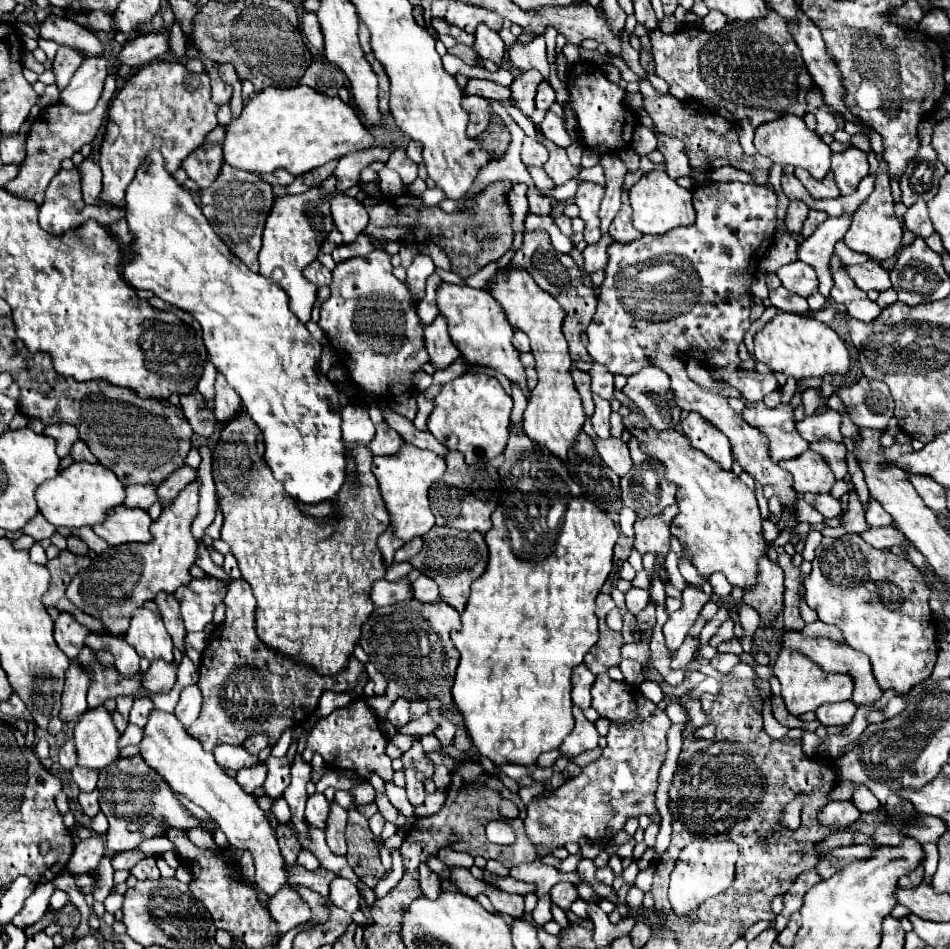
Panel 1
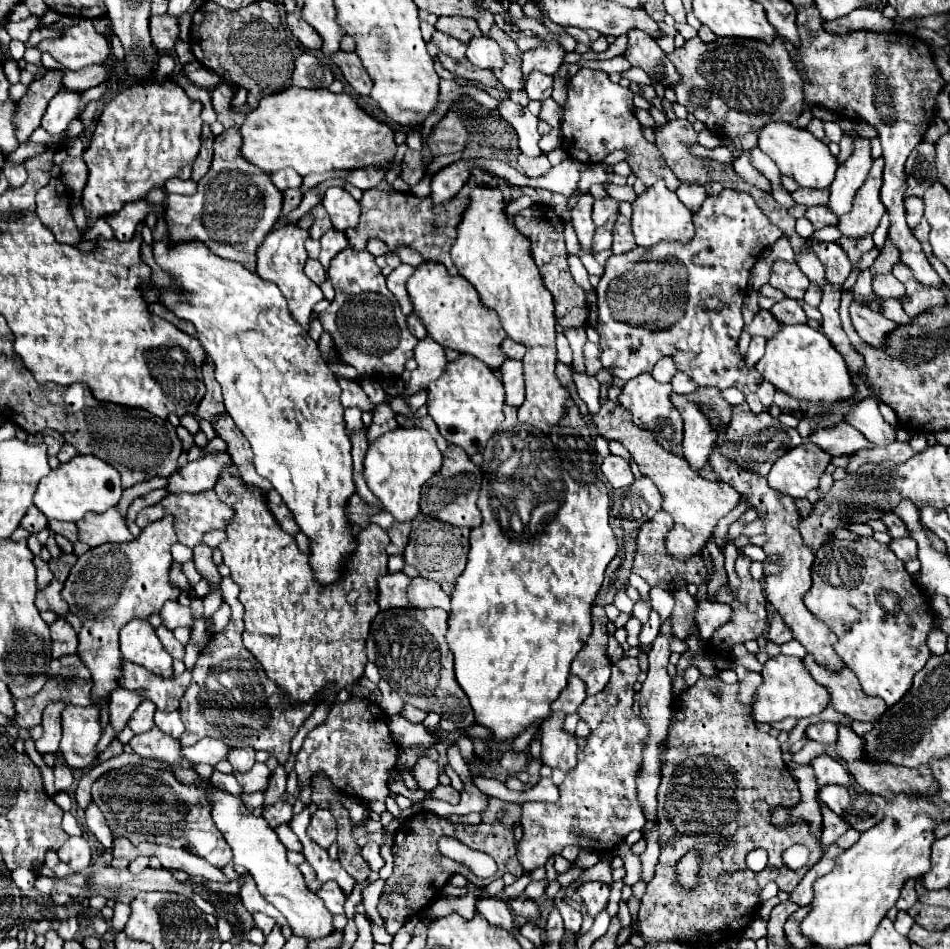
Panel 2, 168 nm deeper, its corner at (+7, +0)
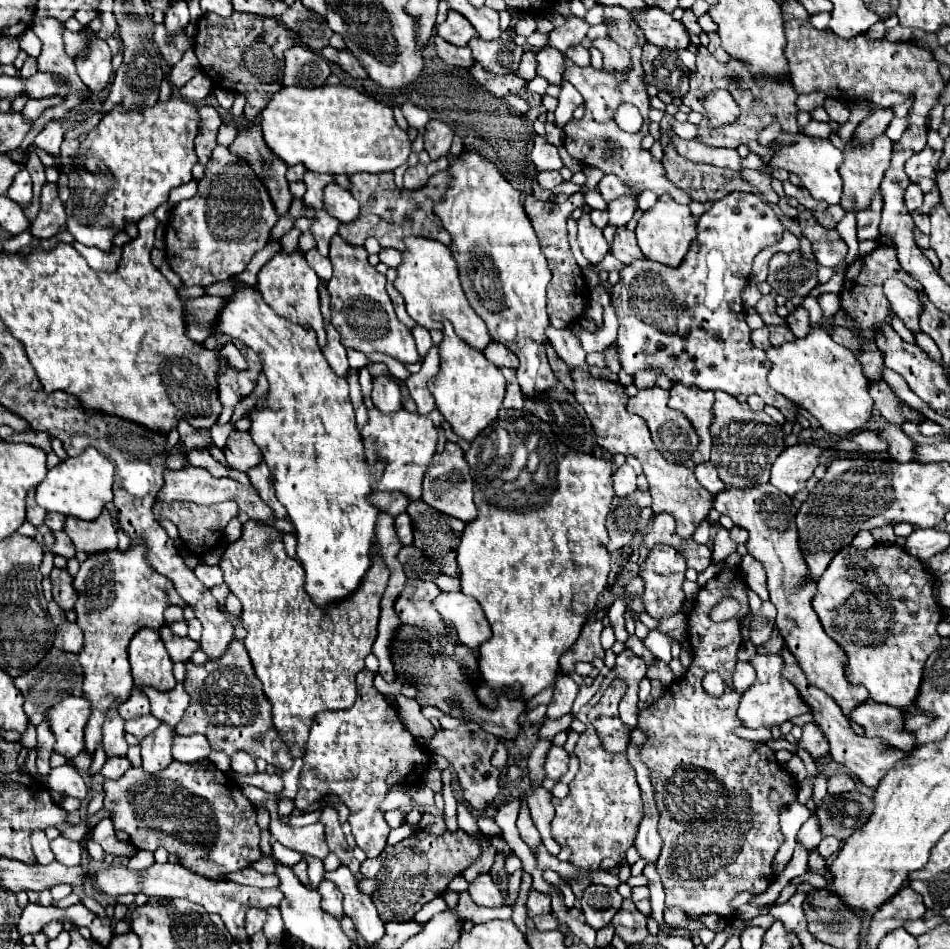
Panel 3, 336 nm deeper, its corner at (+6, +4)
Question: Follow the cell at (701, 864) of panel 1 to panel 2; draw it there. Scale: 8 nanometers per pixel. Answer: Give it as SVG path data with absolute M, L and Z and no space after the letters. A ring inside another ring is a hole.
M687 853L677 863L677 879L685 887L693 887L699 883L699 869L701 869L701 855L699 853Z

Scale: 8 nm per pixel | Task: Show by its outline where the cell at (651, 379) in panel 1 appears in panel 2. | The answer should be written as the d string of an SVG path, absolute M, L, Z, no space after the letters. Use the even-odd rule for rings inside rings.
M643 373L639 377L635 377L633 381L627 381L623 387L623 393L619 397L619 403L631 413L631 419L637 427L649 429L653 433L653 437L659 443L667 443L667 445L681 445L681 429L683 429L683 421L679 411L673 407L673 403L669 401L671 397L671 385L669 383L659 383L655 381L649 373Z

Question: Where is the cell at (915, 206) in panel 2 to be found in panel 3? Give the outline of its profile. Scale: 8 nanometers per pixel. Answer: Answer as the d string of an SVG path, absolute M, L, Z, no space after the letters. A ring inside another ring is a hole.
M912 183L912 185L906 189L906 195L904 195L904 201L906 201L908 211L916 211L916 209L920 209L920 207L922 207L922 197L924 197L922 189L920 189L918 185Z

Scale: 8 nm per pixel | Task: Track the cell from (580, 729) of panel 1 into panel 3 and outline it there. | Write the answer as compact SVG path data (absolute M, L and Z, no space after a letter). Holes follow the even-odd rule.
M554 745L548 749L548 755L546 755L546 777L558 781L566 771L568 771L568 763L570 763L570 755L564 751L564 747L560 745Z

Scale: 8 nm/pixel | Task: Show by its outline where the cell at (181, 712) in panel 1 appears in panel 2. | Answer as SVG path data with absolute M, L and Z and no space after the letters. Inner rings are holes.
M155 711L155 725L159 729L163 729L163 733L173 737L175 741L179 741L179 737L183 735L183 723L181 723L181 717L179 717L179 711L173 711L173 713Z

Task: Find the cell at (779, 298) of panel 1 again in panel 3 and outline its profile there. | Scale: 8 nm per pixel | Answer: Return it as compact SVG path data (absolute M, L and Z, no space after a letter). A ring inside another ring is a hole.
M796 307L788 317L786 323L790 327L790 331L796 337L804 337L810 331L810 319L808 319L808 311L804 307Z

